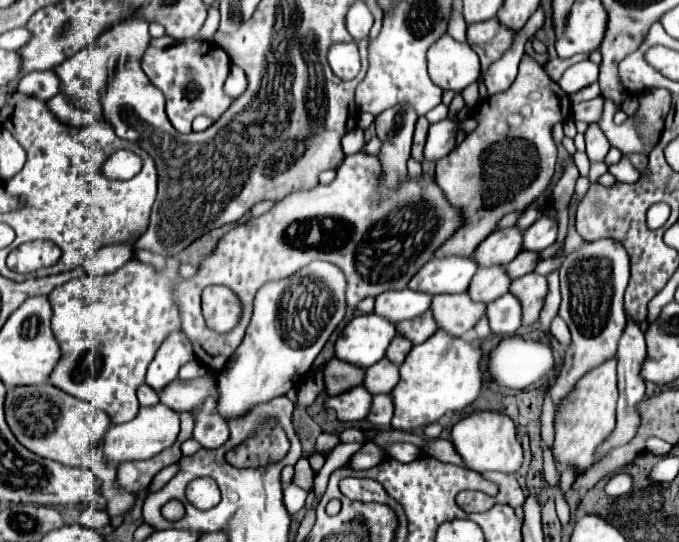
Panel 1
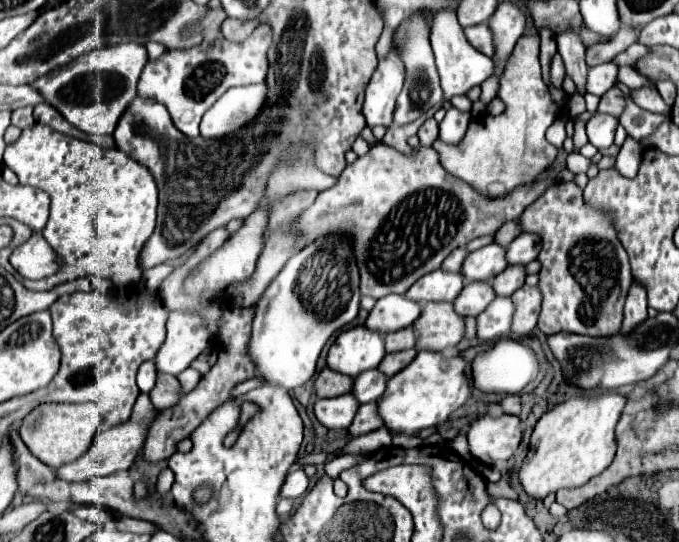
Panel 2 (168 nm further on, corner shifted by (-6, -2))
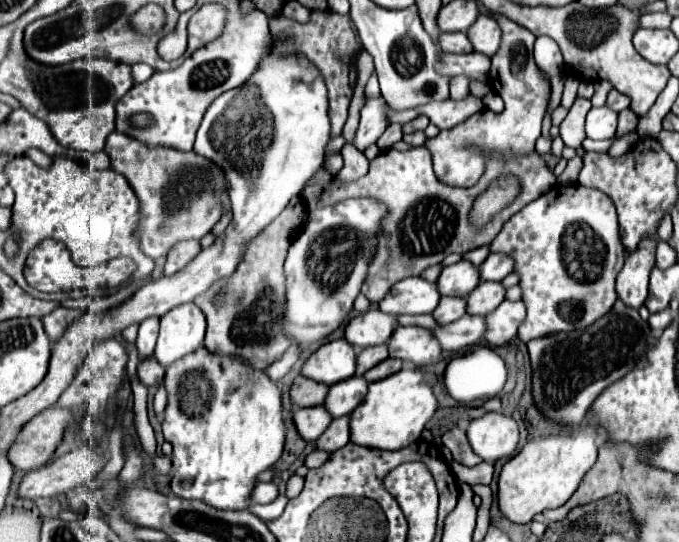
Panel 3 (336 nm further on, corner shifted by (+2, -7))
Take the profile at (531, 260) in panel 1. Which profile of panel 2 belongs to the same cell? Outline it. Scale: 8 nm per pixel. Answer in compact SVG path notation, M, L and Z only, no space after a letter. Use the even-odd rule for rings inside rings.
M509 266L493 280L493 288L499 296L511 296L515 290L519 290L525 284L525 266Z

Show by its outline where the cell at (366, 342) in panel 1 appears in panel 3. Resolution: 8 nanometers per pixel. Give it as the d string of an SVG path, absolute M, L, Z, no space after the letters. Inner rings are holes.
M345 339L331 341L311 353L301 367L301 375L317 383L333 385L355 375L355 357L355 349Z

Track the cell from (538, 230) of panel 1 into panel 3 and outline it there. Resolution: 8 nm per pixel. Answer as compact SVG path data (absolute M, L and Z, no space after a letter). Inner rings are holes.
M491 253L479 267L481 281L501 281L505 275L513 271L513 261L507 255Z

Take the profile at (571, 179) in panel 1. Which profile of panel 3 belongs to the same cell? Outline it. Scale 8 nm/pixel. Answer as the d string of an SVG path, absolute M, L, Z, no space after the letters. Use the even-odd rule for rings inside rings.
M575 99L571 111L561 123L561 137L567 147L581 147L581 141L585 139L585 115L591 109L591 101L587 99Z

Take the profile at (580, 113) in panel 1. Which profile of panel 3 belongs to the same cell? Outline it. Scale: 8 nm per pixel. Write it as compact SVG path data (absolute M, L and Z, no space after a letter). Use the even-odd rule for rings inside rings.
M611 89L609 91L609 97L607 97L607 107L611 107L613 111L623 111L625 107L629 107L629 103L631 103L631 99L627 97L627 95L623 95L623 93L619 93L617 89Z

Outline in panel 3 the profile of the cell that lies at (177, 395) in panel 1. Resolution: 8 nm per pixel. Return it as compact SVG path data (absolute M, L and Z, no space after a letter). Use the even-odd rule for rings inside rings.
M145 357L139 361L137 365L137 375L139 379L149 387L149 385L157 385L163 381L163 375L165 375L165 369L159 367L159 363L155 363L153 357Z

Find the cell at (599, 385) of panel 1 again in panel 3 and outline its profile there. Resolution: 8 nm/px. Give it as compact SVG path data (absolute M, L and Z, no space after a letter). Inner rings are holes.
M581 425L573 431L559 431L549 437L531 439L523 451L511 457L501 469L497 503L503 517L517 525L529 525L541 511L561 507L595 463L597 435L599 429L595 425Z

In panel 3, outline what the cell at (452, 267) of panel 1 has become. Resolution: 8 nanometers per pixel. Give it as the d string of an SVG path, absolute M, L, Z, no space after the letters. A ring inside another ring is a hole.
M407 277L381 299L379 307L383 313L391 315L421 315L431 313L439 303L439 291L435 283L425 281L423 277Z

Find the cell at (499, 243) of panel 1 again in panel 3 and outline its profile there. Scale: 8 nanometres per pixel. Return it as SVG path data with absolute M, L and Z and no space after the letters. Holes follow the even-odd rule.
M459 261L455 265L443 267L437 287L441 295L467 297L479 285L479 271L469 261Z

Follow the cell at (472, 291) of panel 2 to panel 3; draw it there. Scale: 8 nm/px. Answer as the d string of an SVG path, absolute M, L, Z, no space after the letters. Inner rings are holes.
M441 297L439 307L435 307L435 311L431 315L439 325L447 325L465 315L465 305L467 305L467 301L459 299L459 297Z

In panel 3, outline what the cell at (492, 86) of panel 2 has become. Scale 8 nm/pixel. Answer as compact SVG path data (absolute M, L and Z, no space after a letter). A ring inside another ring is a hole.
M479 15L479 19L469 27L467 37L475 51L493 57L501 43L501 29L493 17Z

